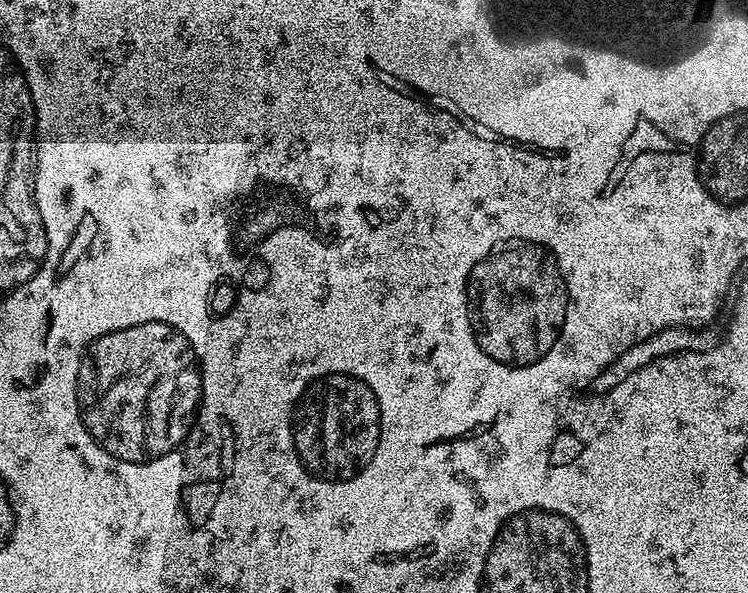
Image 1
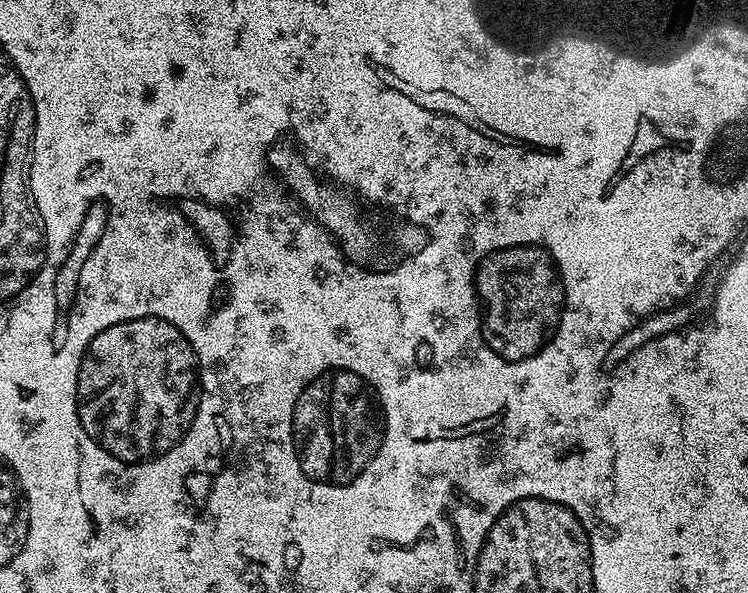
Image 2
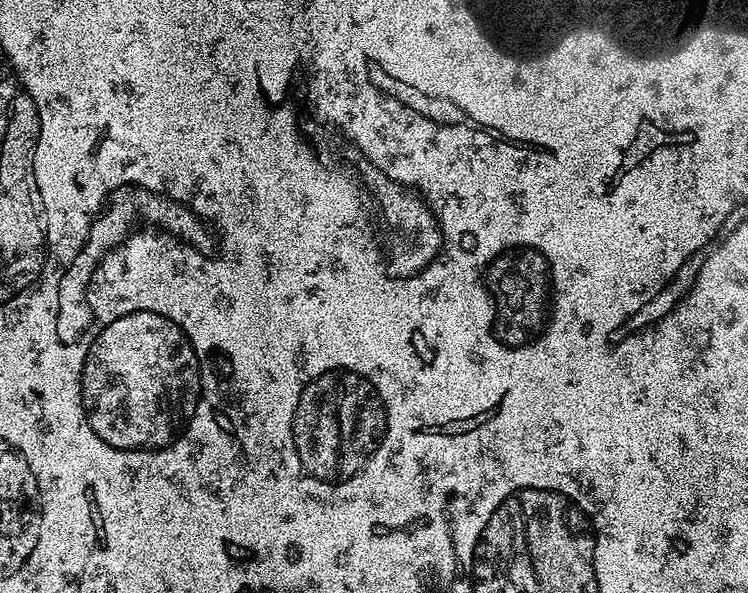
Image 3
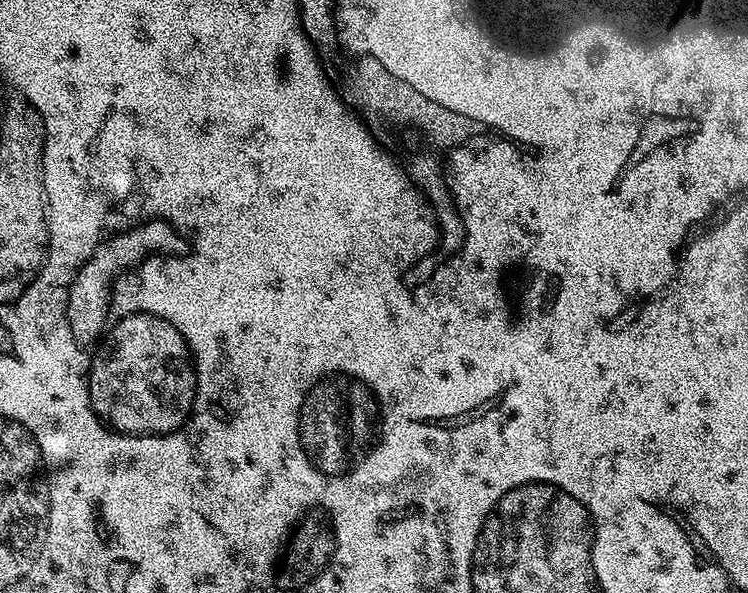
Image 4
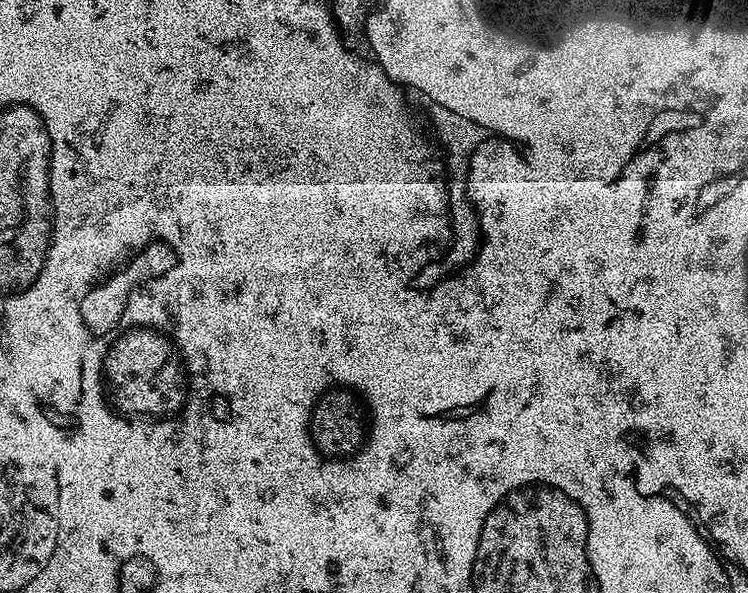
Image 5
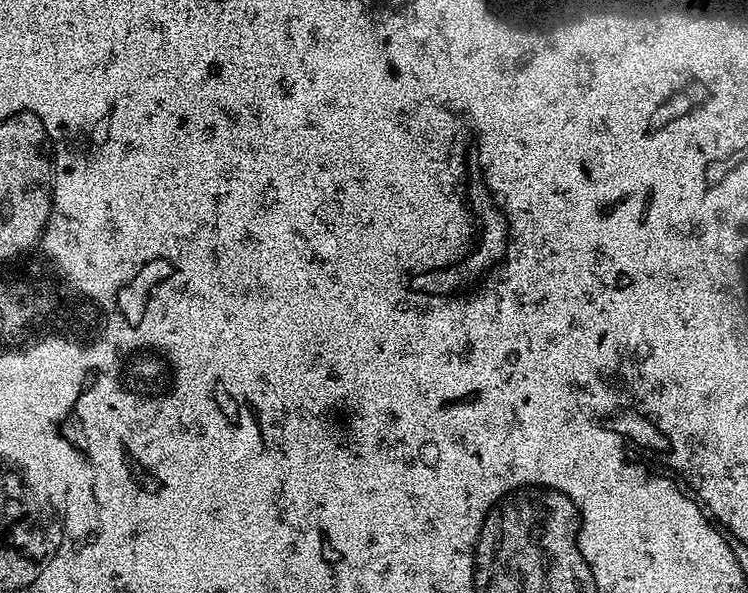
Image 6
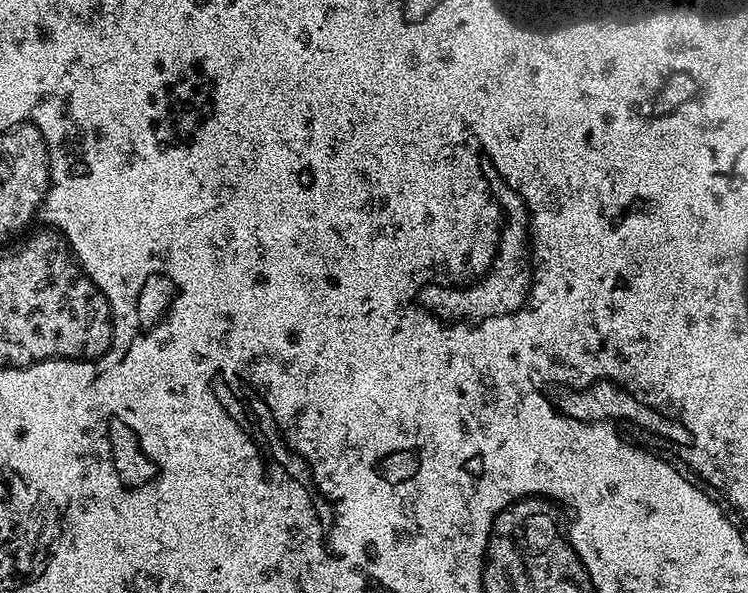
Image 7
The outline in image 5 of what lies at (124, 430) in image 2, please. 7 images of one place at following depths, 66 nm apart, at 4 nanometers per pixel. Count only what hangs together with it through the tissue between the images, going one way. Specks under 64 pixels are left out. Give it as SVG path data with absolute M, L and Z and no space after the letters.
M133 326L121 331L108 345L108 352L104 355L104 383L107 395L110 397L110 404L115 411L129 418L172 418L183 413L188 401L188 377L184 366L184 360L180 356L180 351L176 349L176 341L171 336L157 330L152 326Z

